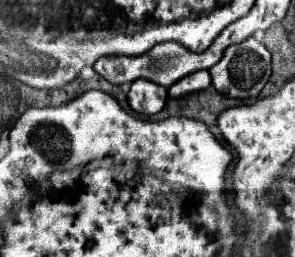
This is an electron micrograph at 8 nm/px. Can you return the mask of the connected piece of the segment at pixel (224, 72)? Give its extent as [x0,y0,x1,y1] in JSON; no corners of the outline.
[210,38,270,100]

